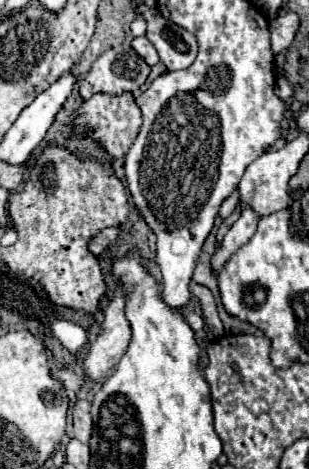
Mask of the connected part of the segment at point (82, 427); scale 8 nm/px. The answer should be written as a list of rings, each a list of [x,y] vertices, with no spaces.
[[[78,401],[74,407],[74,437],[82,443],[88,443],[92,435],[92,415],[90,415],[90,403]]]

